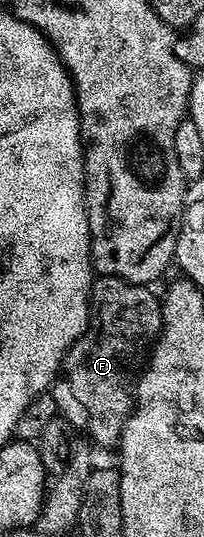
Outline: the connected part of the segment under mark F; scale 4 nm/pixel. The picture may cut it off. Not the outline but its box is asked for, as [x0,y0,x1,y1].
[65,275,162,447]

